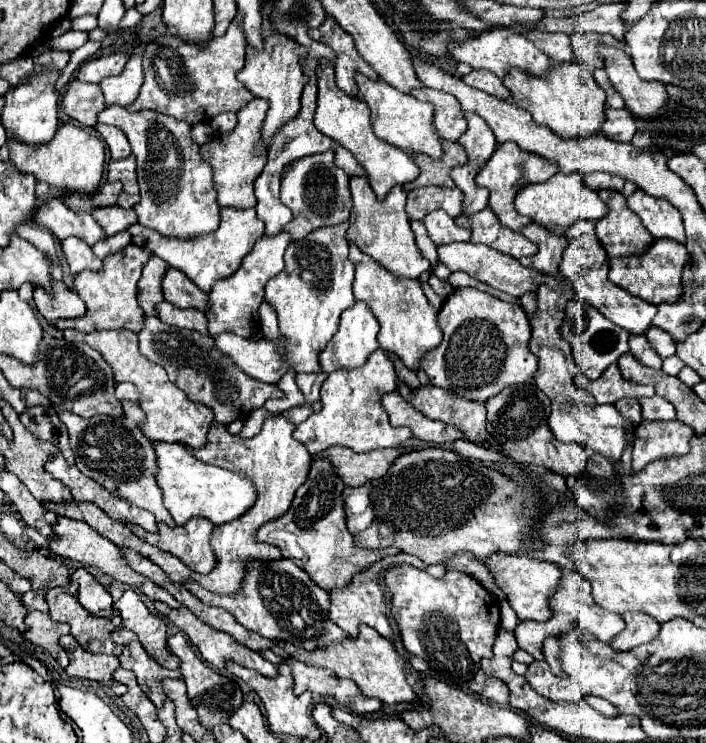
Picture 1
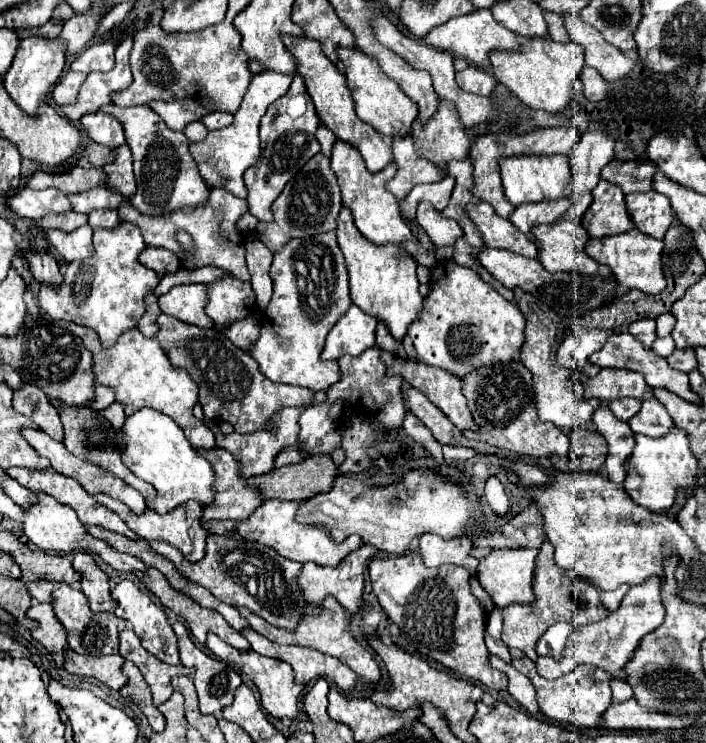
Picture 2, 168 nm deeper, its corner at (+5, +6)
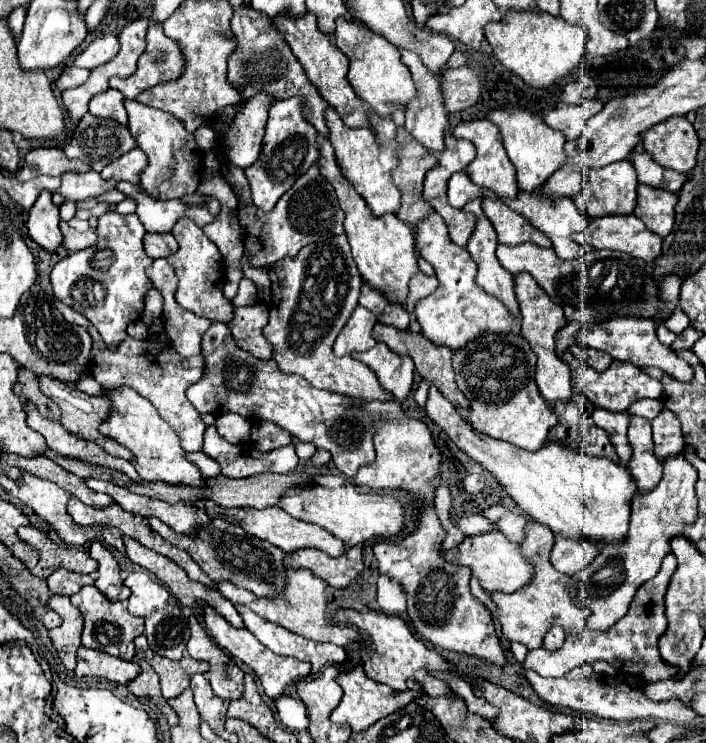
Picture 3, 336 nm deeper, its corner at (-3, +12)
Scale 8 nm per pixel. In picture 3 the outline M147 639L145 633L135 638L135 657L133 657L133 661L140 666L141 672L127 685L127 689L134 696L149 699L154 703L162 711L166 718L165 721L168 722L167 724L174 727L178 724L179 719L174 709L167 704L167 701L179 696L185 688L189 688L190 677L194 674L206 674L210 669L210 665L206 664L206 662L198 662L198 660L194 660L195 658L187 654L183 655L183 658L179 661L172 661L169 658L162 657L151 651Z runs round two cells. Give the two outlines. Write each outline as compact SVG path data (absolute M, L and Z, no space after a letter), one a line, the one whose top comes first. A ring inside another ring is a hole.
M145 633L135 638L135 657L145 660L158 674L162 696L168 701L176 698L185 688L189 688L190 677L197 673L207 673L210 665L198 662L190 655L183 655L179 661L172 661L151 651Z
M133 657L133 661L140 666L141 672L127 685L127 689L134 696L149 699L156 707L160 708L166 718L165 721L168 722L167 724L170 727L176 726L179 722L178 716L174 709L167 704L164 696L162 696L158 674L145 660Z

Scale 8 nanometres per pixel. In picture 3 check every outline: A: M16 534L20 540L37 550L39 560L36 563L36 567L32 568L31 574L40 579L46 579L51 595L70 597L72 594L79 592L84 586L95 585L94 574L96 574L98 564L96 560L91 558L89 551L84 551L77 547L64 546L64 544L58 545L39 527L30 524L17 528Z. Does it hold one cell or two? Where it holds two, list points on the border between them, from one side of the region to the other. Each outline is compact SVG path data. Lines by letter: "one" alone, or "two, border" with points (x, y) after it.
A: two, border (93, 574), (71, 571), (60, 566), (47, 579)

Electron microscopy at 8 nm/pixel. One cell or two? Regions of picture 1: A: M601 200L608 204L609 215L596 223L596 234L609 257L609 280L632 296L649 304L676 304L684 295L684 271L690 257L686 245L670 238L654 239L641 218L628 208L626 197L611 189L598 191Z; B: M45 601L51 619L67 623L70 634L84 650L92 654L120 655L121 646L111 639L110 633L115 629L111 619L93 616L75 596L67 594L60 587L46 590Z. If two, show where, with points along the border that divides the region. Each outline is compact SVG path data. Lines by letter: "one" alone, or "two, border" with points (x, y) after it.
A: two, border (654, 239), (647, 249), (639, 255), (611, 257), (609, 259)
B: one

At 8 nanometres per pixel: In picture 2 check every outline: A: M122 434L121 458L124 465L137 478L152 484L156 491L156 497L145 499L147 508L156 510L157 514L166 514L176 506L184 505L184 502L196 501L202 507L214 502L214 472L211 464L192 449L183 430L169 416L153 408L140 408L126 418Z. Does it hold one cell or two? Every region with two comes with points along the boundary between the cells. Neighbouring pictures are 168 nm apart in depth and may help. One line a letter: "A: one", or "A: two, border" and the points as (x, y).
A: one

